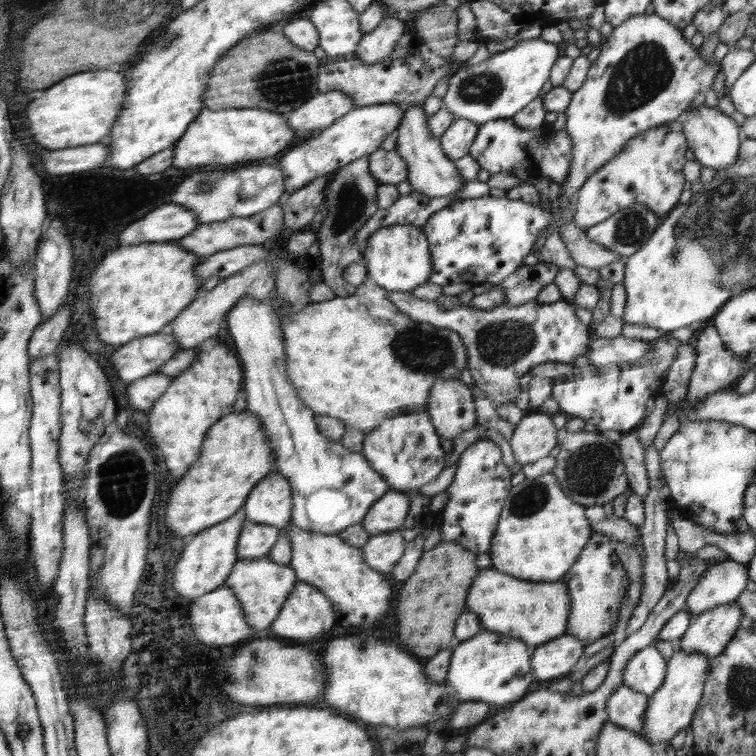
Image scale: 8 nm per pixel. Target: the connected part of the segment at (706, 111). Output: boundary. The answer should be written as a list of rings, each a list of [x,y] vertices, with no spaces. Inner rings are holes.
[[[706,104],[698,108],[690,106],[690,109],[686,109],[686,118],[683,118],[682,132],[689,139],[689,146],[694,152],[695,159],[704,166],[723,173],[738,160],[743,139],[740,128],[730,115],[722,113],[717,107],[709,107]]]

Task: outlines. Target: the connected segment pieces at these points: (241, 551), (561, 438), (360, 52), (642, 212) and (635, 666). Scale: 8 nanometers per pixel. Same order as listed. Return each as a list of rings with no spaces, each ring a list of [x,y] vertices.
[[[245,521],[241,538],[238,538],[237,552],[240,559],[268,557],[281,536],[281,530],[275,526]]]
[[[563,427],[558,430],[557,436],[560,451],[551,472],[573,502],[582,506],[603,506],[628,490],[629,477],[625,474],[624,458],[616,441],[603,436],[600,430],[569,432]]]
[[[398,15],[383,18],[374,30],[362,37],[351,57],[369,65],[382,60],[396,48],[398,39],[406,30],[407,21],[407,17]]]
[[[634,204],[620,209],[592,229],[586,229],[585,235],[590,241],[628,258],[638,253],[653,237],[660,221],[650,207]]]
[[[654,644],[636,652],[624,668],[624,684],[642,694],[652,694],[667,676],[667,662]]]

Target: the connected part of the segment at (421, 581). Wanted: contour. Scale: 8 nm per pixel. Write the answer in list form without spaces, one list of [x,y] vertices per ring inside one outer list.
[[[442,540],[433,549],[423,552],[415,573],[404,581],[395,610],[398,638],[408,649],[429,659],[454,643],[456,622],[461,614],[467,611],[466,600],[469,598],[470,586],[473,586],[474,578],[477,578],[481,570],[476,565],[476,556],[476,553],[462,547],[460,543]]]

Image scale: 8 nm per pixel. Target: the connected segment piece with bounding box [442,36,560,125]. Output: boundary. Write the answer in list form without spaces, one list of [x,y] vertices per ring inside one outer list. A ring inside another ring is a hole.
[[[540,36],[518,42],[513,48],[494,54],[489,60],[454,72],[446,80],[442,106],[455,117],[470,119],[479,125],[501,118],[514,118],[526,105],[541,96],[542,86],[548,82],[558,58],[560,48]]]

